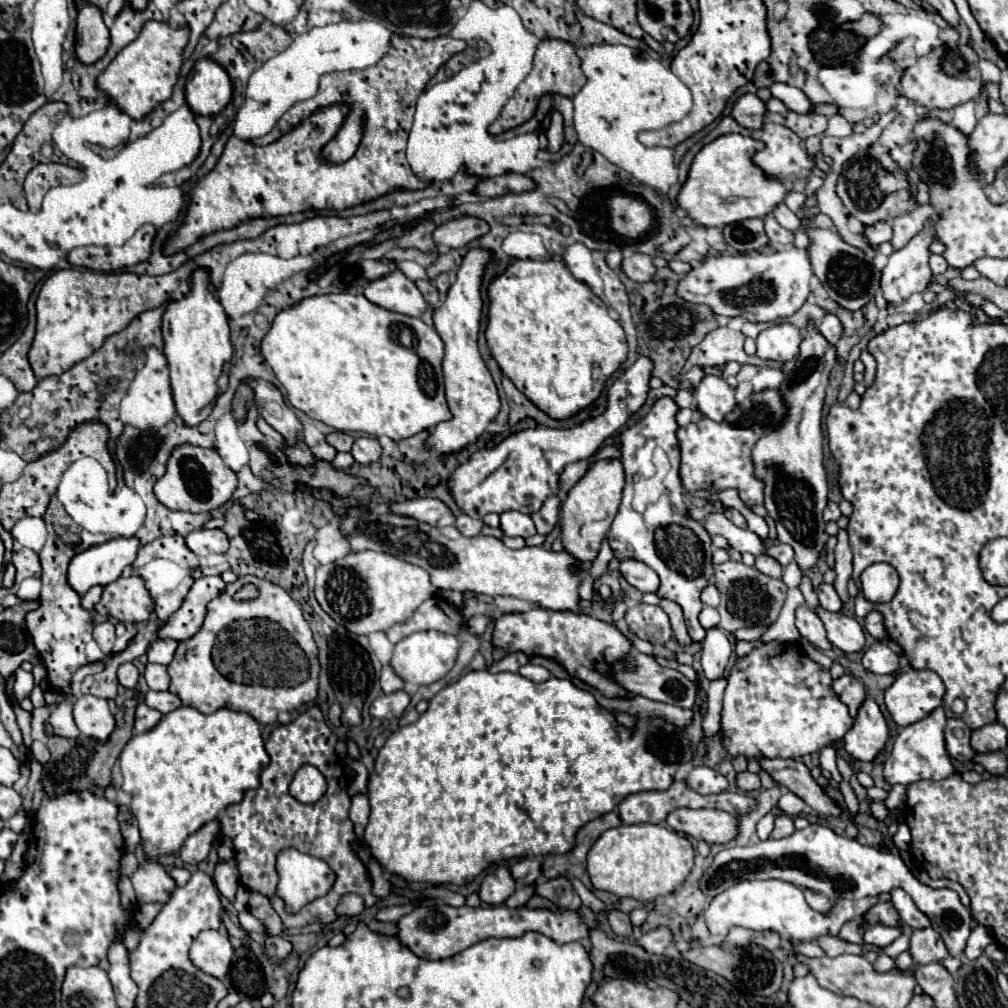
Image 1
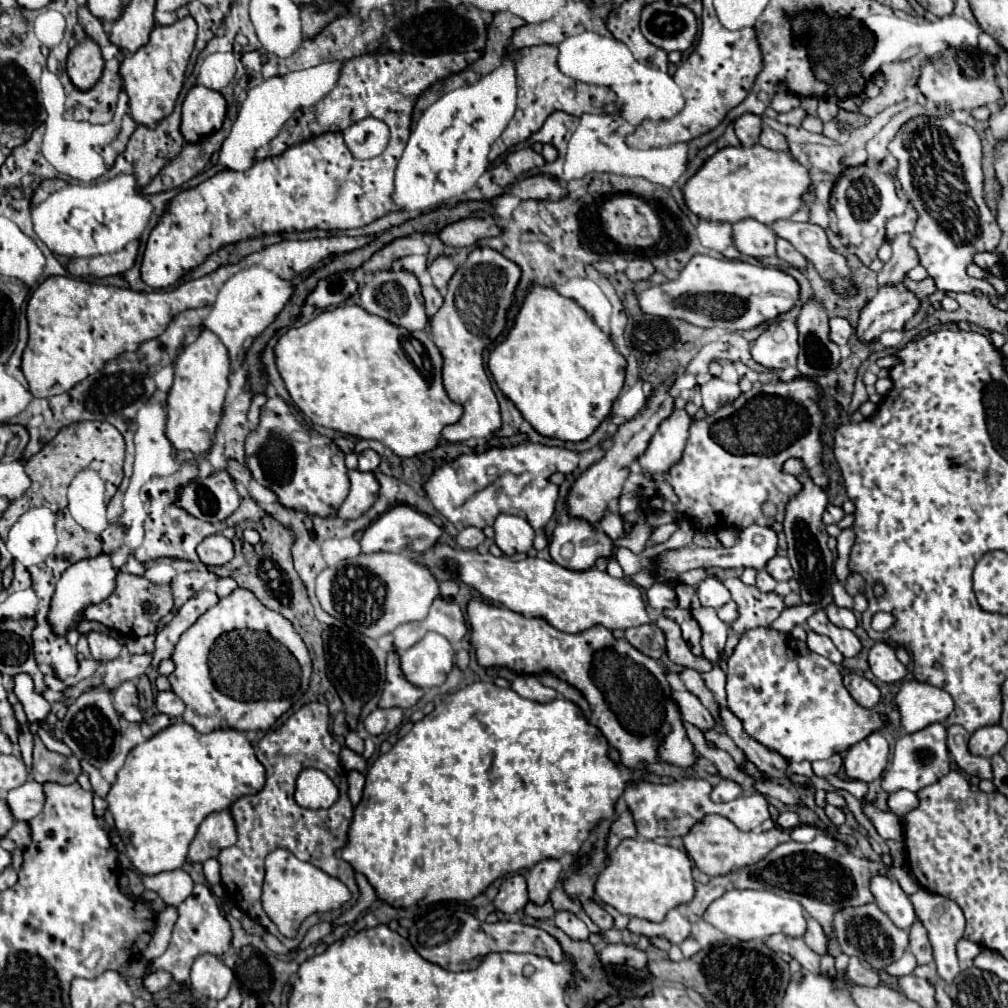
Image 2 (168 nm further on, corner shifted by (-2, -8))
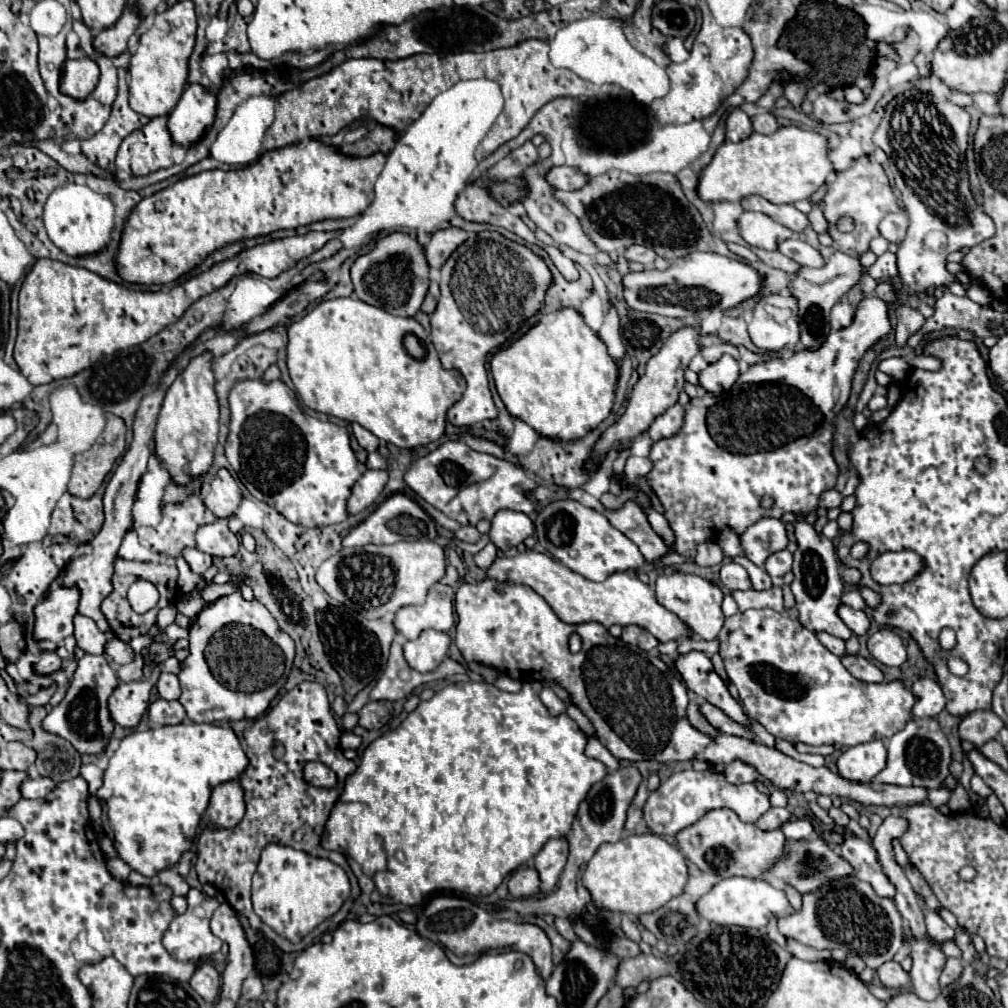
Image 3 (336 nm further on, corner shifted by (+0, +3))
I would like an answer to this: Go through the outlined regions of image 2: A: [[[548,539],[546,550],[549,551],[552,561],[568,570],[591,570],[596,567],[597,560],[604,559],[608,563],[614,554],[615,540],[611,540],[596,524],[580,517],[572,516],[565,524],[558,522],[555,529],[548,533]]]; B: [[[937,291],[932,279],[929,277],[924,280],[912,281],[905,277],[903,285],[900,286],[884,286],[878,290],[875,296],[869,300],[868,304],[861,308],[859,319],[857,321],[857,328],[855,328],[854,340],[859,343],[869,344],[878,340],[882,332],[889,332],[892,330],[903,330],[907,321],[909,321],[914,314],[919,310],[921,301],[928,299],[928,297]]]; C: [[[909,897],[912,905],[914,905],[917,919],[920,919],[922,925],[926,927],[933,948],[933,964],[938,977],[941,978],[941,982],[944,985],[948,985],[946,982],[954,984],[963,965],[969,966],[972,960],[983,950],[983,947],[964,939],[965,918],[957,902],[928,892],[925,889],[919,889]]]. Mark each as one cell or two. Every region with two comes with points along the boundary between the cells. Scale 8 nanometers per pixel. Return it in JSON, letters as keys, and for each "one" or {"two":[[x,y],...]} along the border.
{"A":"one","B":{"two":[[902,286],[911,292],[920,301]]},"C":{"two":[[963,937],[955,944],[955,954],[957,959],[963,964]]}}

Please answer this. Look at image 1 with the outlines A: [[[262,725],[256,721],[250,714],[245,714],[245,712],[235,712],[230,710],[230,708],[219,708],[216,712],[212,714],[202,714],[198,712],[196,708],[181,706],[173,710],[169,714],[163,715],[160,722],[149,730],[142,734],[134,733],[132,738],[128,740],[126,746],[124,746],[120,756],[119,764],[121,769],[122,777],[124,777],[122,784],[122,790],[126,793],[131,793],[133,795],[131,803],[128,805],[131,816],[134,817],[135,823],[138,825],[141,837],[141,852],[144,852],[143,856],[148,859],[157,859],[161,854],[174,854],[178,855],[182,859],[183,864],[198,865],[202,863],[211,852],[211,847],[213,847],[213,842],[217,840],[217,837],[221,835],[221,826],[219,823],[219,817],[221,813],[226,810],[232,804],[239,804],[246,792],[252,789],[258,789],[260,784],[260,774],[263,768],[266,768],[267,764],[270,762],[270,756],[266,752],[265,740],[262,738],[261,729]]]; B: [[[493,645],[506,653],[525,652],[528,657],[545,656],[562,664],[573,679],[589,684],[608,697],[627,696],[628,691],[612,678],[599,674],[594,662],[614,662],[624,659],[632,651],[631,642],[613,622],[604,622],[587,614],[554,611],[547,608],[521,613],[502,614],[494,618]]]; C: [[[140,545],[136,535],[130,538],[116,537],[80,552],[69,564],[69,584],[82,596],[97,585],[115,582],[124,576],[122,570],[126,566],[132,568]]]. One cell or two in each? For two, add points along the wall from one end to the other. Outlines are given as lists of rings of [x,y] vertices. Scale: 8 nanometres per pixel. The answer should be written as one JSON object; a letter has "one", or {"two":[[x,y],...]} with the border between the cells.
{"A":{"two":[[218,819],[209,821],[190,835],[181,844],[178,854]]},"B":"one","C":"one"}

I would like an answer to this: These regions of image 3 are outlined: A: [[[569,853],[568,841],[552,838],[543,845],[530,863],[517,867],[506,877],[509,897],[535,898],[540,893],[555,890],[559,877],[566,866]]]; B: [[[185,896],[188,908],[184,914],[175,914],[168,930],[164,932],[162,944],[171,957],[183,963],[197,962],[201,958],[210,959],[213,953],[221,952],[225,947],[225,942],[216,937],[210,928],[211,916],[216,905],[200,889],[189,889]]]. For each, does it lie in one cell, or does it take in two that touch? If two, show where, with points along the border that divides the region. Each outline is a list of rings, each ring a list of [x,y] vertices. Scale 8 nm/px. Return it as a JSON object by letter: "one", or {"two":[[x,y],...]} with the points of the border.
{"A":{"two":[[531,864],[539,878],[540,892]]},"B":"one"}

